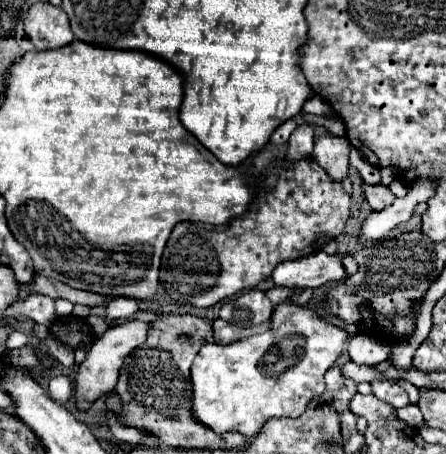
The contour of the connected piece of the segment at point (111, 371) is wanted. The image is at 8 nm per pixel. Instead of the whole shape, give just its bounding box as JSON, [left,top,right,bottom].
[74,321,146,411]

